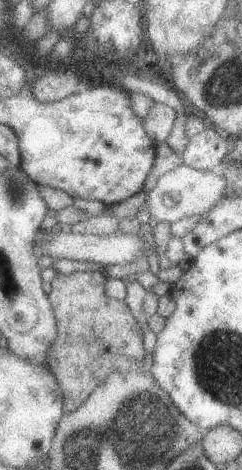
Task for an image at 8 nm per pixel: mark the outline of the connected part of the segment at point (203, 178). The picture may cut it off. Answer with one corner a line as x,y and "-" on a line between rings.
182,164
158,178
154,188
147,192
145,209
158,223
172,224
182,218
206,213
224,197
224,190
226,190
226,178
221,171
194,170

